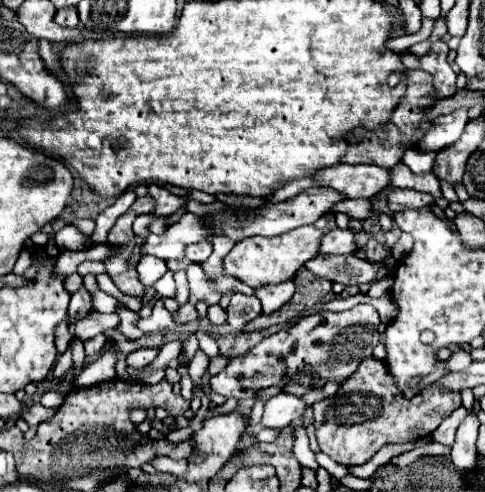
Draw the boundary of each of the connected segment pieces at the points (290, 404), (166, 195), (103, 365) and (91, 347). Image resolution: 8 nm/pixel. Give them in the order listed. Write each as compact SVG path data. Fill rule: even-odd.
M278 394L266 402L264 414L262 414L262 426L272 428L272 430L282 430L302 420L306 408L308 406L302 402L300 396Z
M148 184L148 194L156 200L156 214L158 216L170 216L178 210L182 210L186 198L182 196L174 196L172 192L168 192L166 188L158 186L158 184Z
M114 348L106 350L102 356L98 356L92 364L88 364L86 368L82 368L74 380L74 386L78 388L86 388L86 386L94 386L106 380L114 380L116 376L116 354Z
M100 332L98 336L90 338L84 342L84 348L86 348L86 356L98 356L108 344L108 336L104 332Z

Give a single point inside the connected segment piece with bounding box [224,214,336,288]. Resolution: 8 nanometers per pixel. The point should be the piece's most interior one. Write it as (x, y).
(257, 261)

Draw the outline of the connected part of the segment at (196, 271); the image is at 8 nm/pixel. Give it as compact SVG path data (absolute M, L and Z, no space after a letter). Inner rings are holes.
M190 264L188 266L188 284L190 284L190 304L198 304L198 302L206 302L208 306L218 304L220 294L212 290L212 282L208 278L204 278L204 272L200 268L200 264Z

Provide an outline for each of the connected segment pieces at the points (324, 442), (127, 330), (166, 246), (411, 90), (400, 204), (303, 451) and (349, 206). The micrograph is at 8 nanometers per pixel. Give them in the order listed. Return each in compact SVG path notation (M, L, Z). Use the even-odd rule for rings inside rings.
M370 356L360 362L354 376L348 378L332 398L312 404L312 410L316 438L322 452L338 464L354 466L368 462L384 444L404 444L430 436L442 420L460 406L460 392L450 392L436 384L410 400L404 398L400 390L396 390L388 366Z
M119 302L119 308L115 313L118 314L121 319L120 326L116 328L118 332L122 332L124 336L130 336L130 338L138 338L138 336L142 336L142 332L136 328L136 322L138 322L138 318L140 318L136 312L132 312L132 310Z
M182 214L182 218L178 222L174 222L174 226L168 228L168 232L156 236L152 234L152 238L146 238L142 252L144 254L152 254L160 260L178 260L184 256L184 248L192 242L200 242L208 238L208 230L204 230L200 226L202 218L194 216L194 214Z
M404 70L404 74L392 74L392 78L388 78L388 84L398 86L400 78L406 80L408 90L400 100L400 106L396 106L396 110L392 112L392 118L384 126L380 126L380 130L352 130L352 134L348 134L349 148L346 156L340 160L341 163L374 164L374 166L392 168L400 162L402 154L408 148L414 148L416 142L426 134L430 122L424 118L420 108L426 108L434 102L434 98L430 96L434 92L432 78L428 72L422 72L422 70Z
M392 190L388 194L388 208L392 212L406 210L406 208L420 208L432 204L434 198L430 194L418 192L418 190Z
M298 428L294 432L296 436L296 444L294 444L294 454L298 458L298 462L306 468L312 468L312 470L318 470L318 462L316 462L316 456L314 452L310 450L308 446L308 436L306 436L306 428Z
M352 198L352 200L344 200L344 202L338 202L332 212L342 212L350 218L356 218L356 220L364 220L372 214L372 204L366 200L366 198Z

